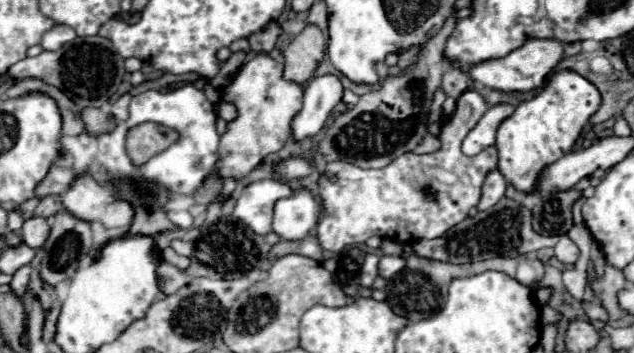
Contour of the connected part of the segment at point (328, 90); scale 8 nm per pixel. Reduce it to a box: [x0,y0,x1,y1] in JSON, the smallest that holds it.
[291,75,343,143]

